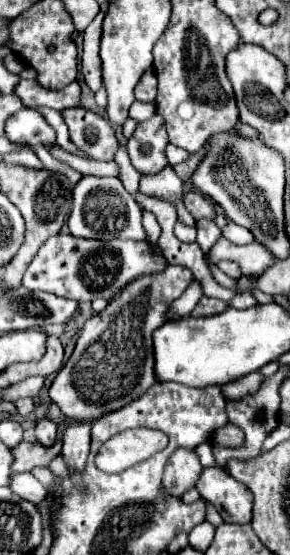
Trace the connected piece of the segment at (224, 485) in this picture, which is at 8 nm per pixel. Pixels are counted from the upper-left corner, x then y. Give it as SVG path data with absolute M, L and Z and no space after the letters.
M204 469L196 489L206 501L210 501L222 513L226 523L250 523L252 519L250 489L238 483L232 475L222 473L222 469Z

